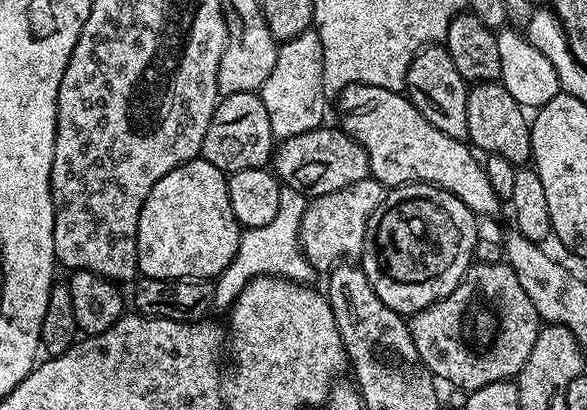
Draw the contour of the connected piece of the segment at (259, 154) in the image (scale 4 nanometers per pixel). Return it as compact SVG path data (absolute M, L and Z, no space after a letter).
M245 91L225 96L215 107L208 133L204 133L201 158L206 159L216 169L224 173L233 173L252 169L265 168L272 159L272 146L276 138L269 125L268 113L258 93Z

